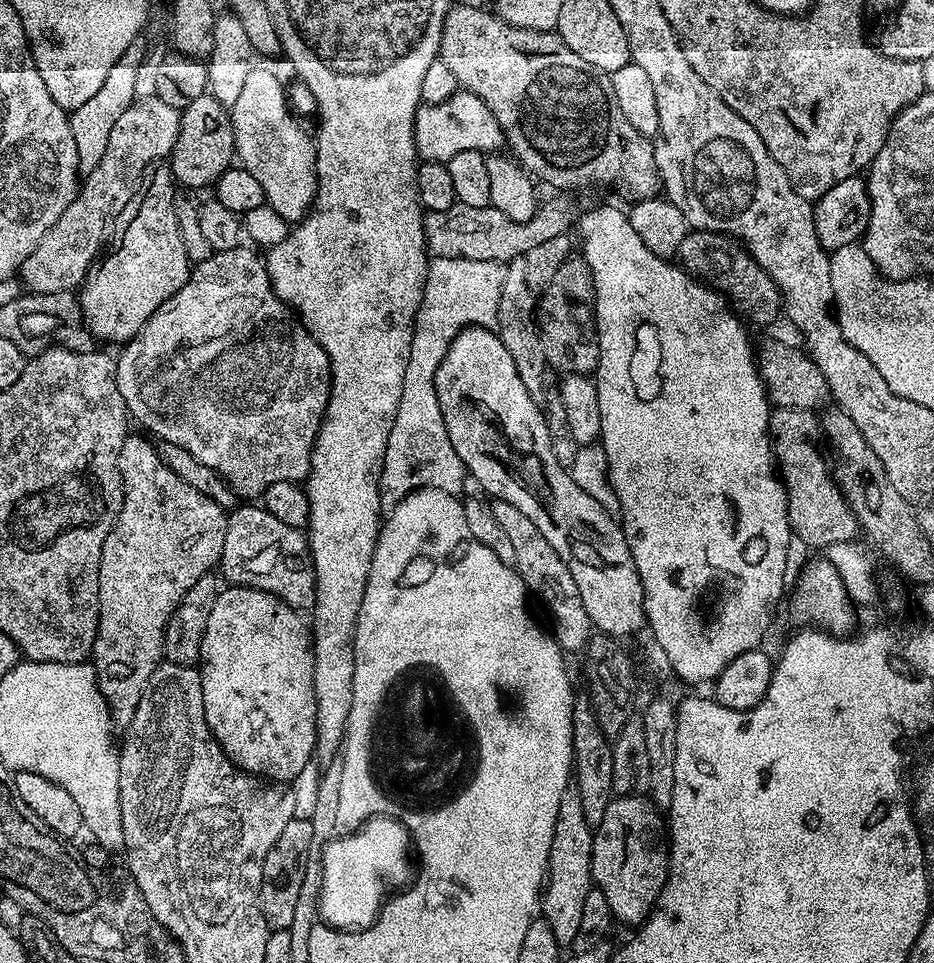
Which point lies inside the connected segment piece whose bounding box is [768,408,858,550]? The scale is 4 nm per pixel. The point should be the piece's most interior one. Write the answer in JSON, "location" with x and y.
{"location":[820,517]}

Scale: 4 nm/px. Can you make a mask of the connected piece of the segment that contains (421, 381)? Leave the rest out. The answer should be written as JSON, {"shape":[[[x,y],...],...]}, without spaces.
{"shape":[[[438,256],[429,263],[424,297],[412,328],[410,362],[406,362],[406,378],[402,378],[402,402],[398,402],[394,427],[387,439],[384,464],[378,477],[381,507],[390,510],[404,497],[422,488],[432,487],[456,496],[467,482],[462,458],[455,453],[446,433],[434,378],[453,338],[462,329],[473,326],[495,329],[504,269],[505,265],[498,262],[474,262],[474,258]]]}

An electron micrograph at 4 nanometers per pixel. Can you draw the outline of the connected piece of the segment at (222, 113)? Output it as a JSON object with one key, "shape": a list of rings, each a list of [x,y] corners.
{"shape":[[[205,94],[202,98],[194,98],[180,113],[180,129],[178,130],[178,142],[174,142],[174,148],[170,157],[172,166],[172,179],[177,185],[185,188],[204,190],[204,187],[215,185],[216,179],[227,169],[233,167],[236,160],[236,143],[234,142],[234,126],[232,114],[224,108],[218,98]]]}

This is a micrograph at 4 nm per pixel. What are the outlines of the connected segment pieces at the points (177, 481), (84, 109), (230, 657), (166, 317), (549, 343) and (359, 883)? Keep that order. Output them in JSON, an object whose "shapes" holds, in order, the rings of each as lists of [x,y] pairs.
{"shapes":[[[[130,434],[122,442],[118,466],[120,481],[124,484],[124,501],[116,525],[102,546],[98,570],[100,617],[90,663],[96,669],[96,681],[112,711],[113,725],[120,730],[127,729],[134,718],[150,674],[154,674],[164,660],[164,631],[174,610],[184,601],[186,590],[219,565],[228,525],[225,509],[219,508],[206,494],[194,490],[194,486],[186,486],[186,482],[162,462],[156,444],[148,440]]],[[[137,42],[126,46],[122,50],[122,58],[114,62],[110,74],[102,81],[100,89],[94,93],[94,98],[82,106],[71,109],[70,119],[72,121],[72,133],[74,134],[74,146],[78,146],[78,162],[81,173],[87,174],[98,166],[102,159],[102,153],[106,150],[106,145],[110,143],[110,134],[114,126],[118,123],[118,118],[131,104],[135,102],[134,85],[138,79],[138,66],[142,66],[146,48],[143,43]]],[[[228,586],[217,591],[216,600],[212,603],[210,618],[206,618],[206,634],[200,647],[200,677],[202,678],[202,706],[206,710],[208,729],[222,746],[222,750],[232,763],[242,772],[250,772],[269,782],[290,782],[302,774],[302,766],[313,763],[316,750],[316,699],[314,698],[314,654],[312,653],[312,633],[305,617],[294,611],[286,602],[274,594],[257,588],[238,588]]],[[[241,246],[234,250],[222,250],[213,252],[210,258],[199,261],[189,271],[188,281],[142,326],[140,333],[133,340],[119,349],[120,356],[116,360],[116,377],[118,378],[118,390],[122,390],[122,398],[128,407],[129,417],[136,420],[144,428],[153,432],[151,435],[157,441],[165,440],[174,442],[174,446],[182,446],[182,450],[190,450],[198,462],[210,466],[210,470],[223,478],[237,497],[256,496],[263,497],[264,491],[274,482],[304,482],[307,481],[312,458],[312,447],[316,441],[316,435],[320,429],[320,423],[324,420],[324,411],[328,405],[328,395],[332,389],[332,363],[328,361],[326,350],[312,337],[304,325],[294,323],[294,313],[288,305],[282,303],[272,291],[272,280],[268,277],[268,267],[263,259],[251,252],[253,249]]],[[[583,255],[569,256],[562,266],[558,266],[558,274],[550,278],[550,282],[539,293],[536,306],[536,324],[540,328],[542,346],[546,350],[549,369],[557,368],[560,374],[587,376],[595,373],[596,363],[600,357],[600,347],[596,337],[596,291],[594,290],[594,274],[590,274],[590,266]]],[[[393,815],[372,816],[360,831],[337,835],[330,852],[331,855],[333,852],[336,856],[345,856],[345,860],[338,861],[336,868],[328,866],[323,869],[324,892],[330,894],[336,891],[340,896],[348,895],[344,900],[348,908],[325,907],[322,923],[334,928],[336,933],[366,933],[371,926],[368,915],[374,910],[368,906],[368,894],[364,893],[371,890],[387,898],[403,898],[414,890],[421,878],[421,864],[414,860],[414,835],[415,831],[402,822],[402,818],[394,818]]]]}

